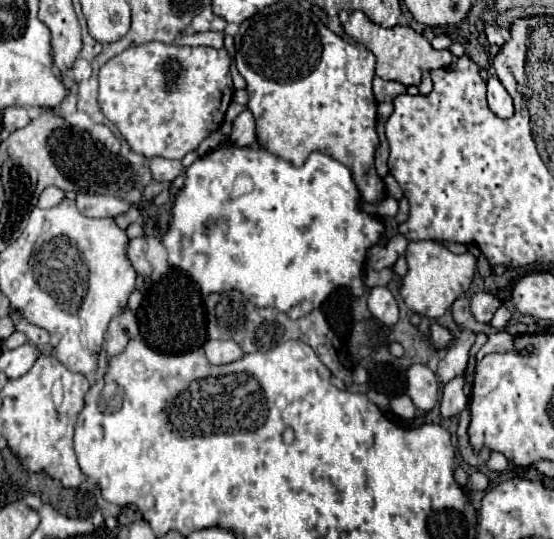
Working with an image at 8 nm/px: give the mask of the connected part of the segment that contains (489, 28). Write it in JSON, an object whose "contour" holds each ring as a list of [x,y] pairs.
{"contour":[[[485,24],[485,36],[487,36],[489,44],[495,44],[495,46],[501,46],[505,42],[499,32],[499,26],[495,26],[495,24]]]}

